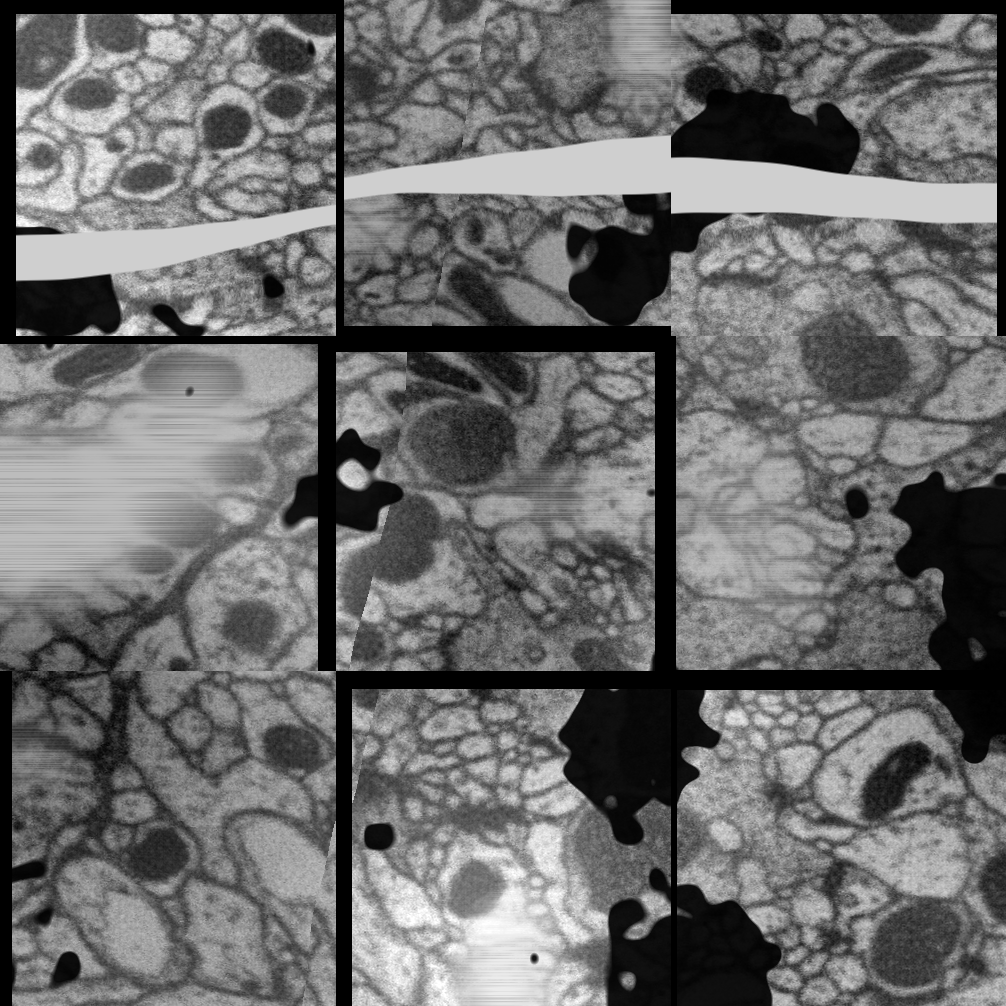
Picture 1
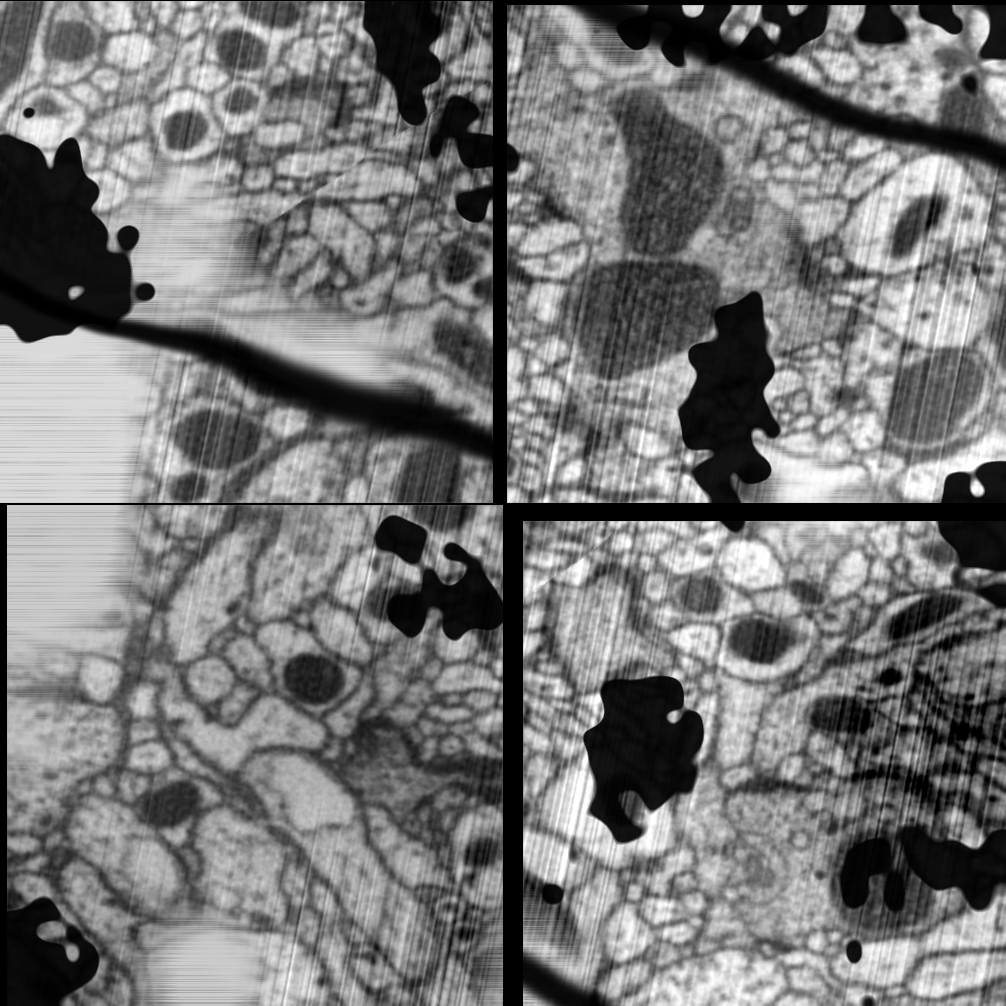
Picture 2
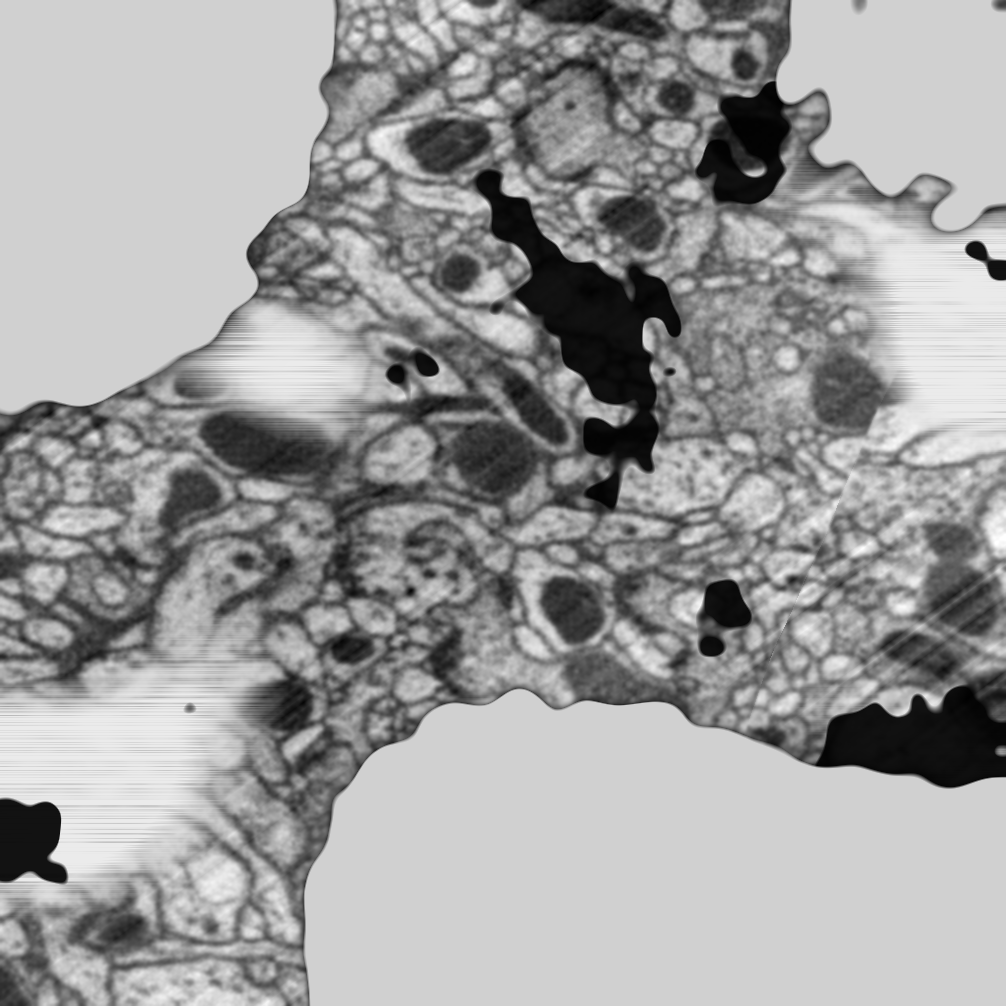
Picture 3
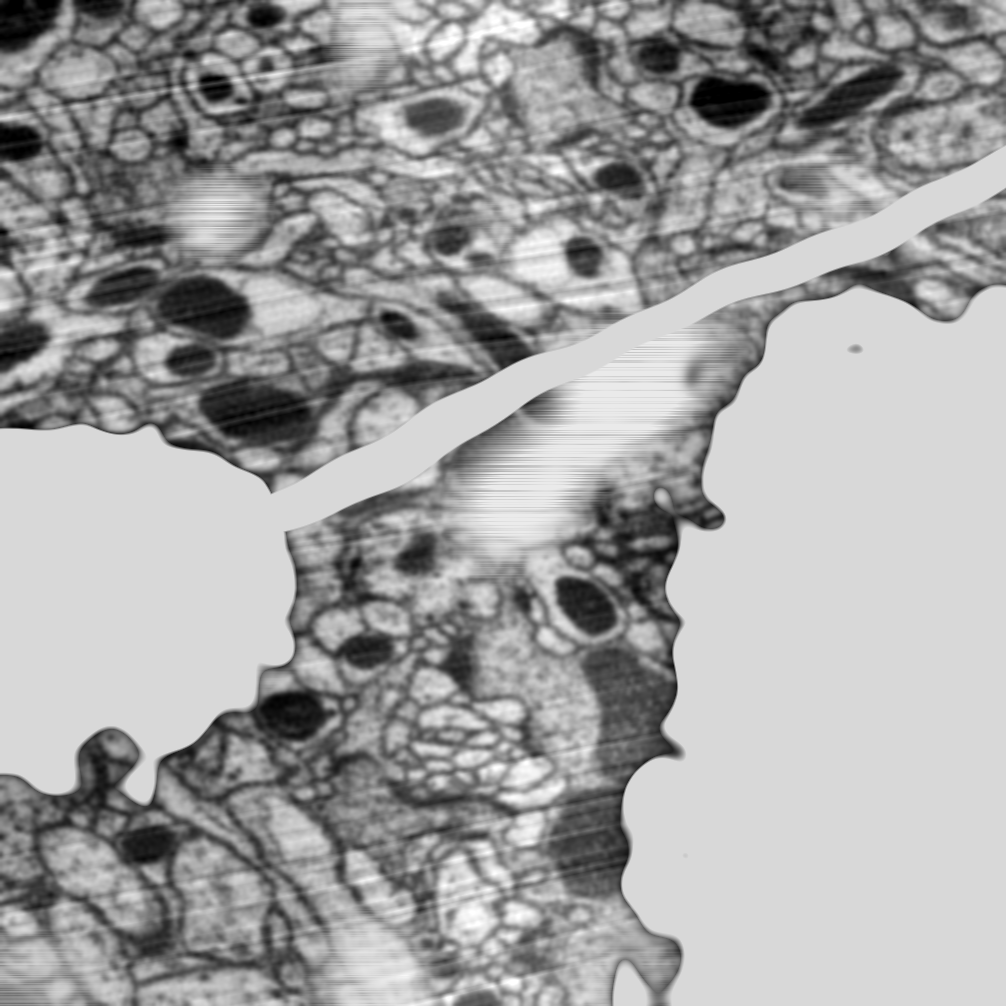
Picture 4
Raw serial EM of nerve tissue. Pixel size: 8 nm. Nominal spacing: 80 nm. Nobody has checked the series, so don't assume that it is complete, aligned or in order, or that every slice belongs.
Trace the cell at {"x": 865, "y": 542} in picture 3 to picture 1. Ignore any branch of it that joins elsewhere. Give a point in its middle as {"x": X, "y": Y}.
{"x": 838, "y": 534}

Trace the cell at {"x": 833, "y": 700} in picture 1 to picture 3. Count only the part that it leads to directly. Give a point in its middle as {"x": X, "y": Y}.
{"x": 838, "y": 668}

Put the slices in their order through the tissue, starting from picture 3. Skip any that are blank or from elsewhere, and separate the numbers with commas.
3, 4, 2, 1

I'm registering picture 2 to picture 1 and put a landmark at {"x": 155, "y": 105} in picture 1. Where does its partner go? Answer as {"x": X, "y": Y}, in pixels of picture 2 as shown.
{"x": 108, "y": 114}

